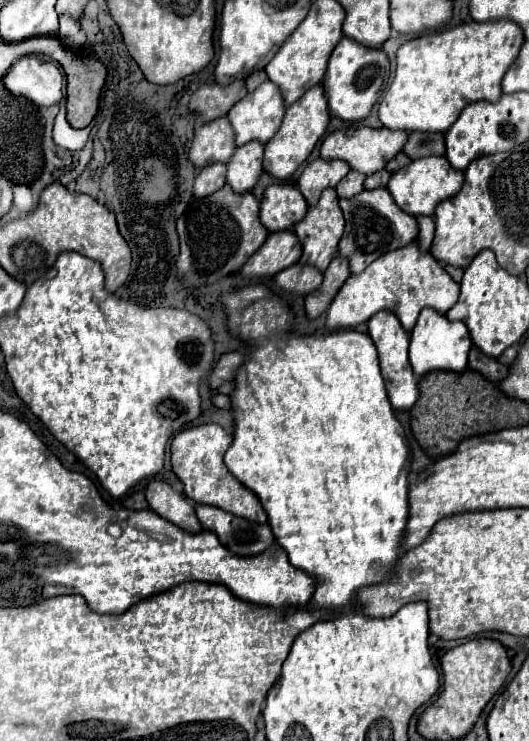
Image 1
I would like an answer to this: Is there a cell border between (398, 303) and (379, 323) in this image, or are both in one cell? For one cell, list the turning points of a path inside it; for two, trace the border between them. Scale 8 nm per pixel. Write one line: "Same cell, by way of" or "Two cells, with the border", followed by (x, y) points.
Two cells, with the border (367, 323), (375, 313), (389, 310), (394, 313), (394, 316), (398, 317), (405, 331), (410, 332)

